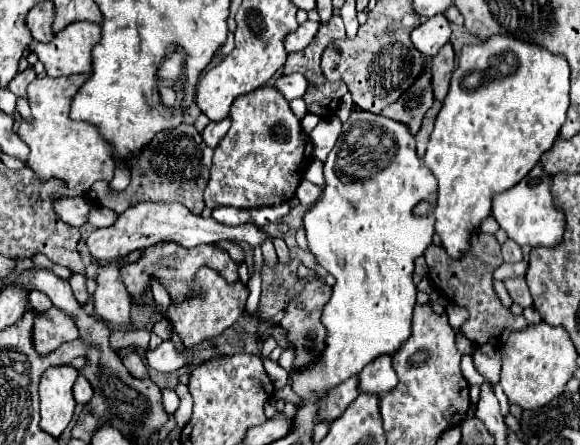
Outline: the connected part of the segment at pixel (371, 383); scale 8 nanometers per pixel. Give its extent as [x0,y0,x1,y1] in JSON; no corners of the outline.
[359,356,397,394]

